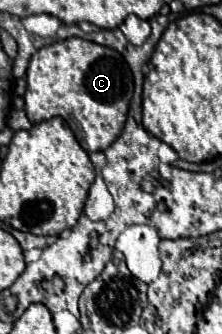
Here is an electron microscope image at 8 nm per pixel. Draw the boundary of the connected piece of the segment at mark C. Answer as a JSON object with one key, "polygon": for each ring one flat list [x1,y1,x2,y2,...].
{"polygon":[[69,37,65,41,55,41,47,47,41,47,29,61,27,69,27,93,25,93,25,113,31,123,39,123,51,119,55,115,63,117,73,125,81,145,85,151,105,151,123,131,129,101,133,95,133,73,127,61,111,47,103,47,93,41,85,41,79,37]]}

